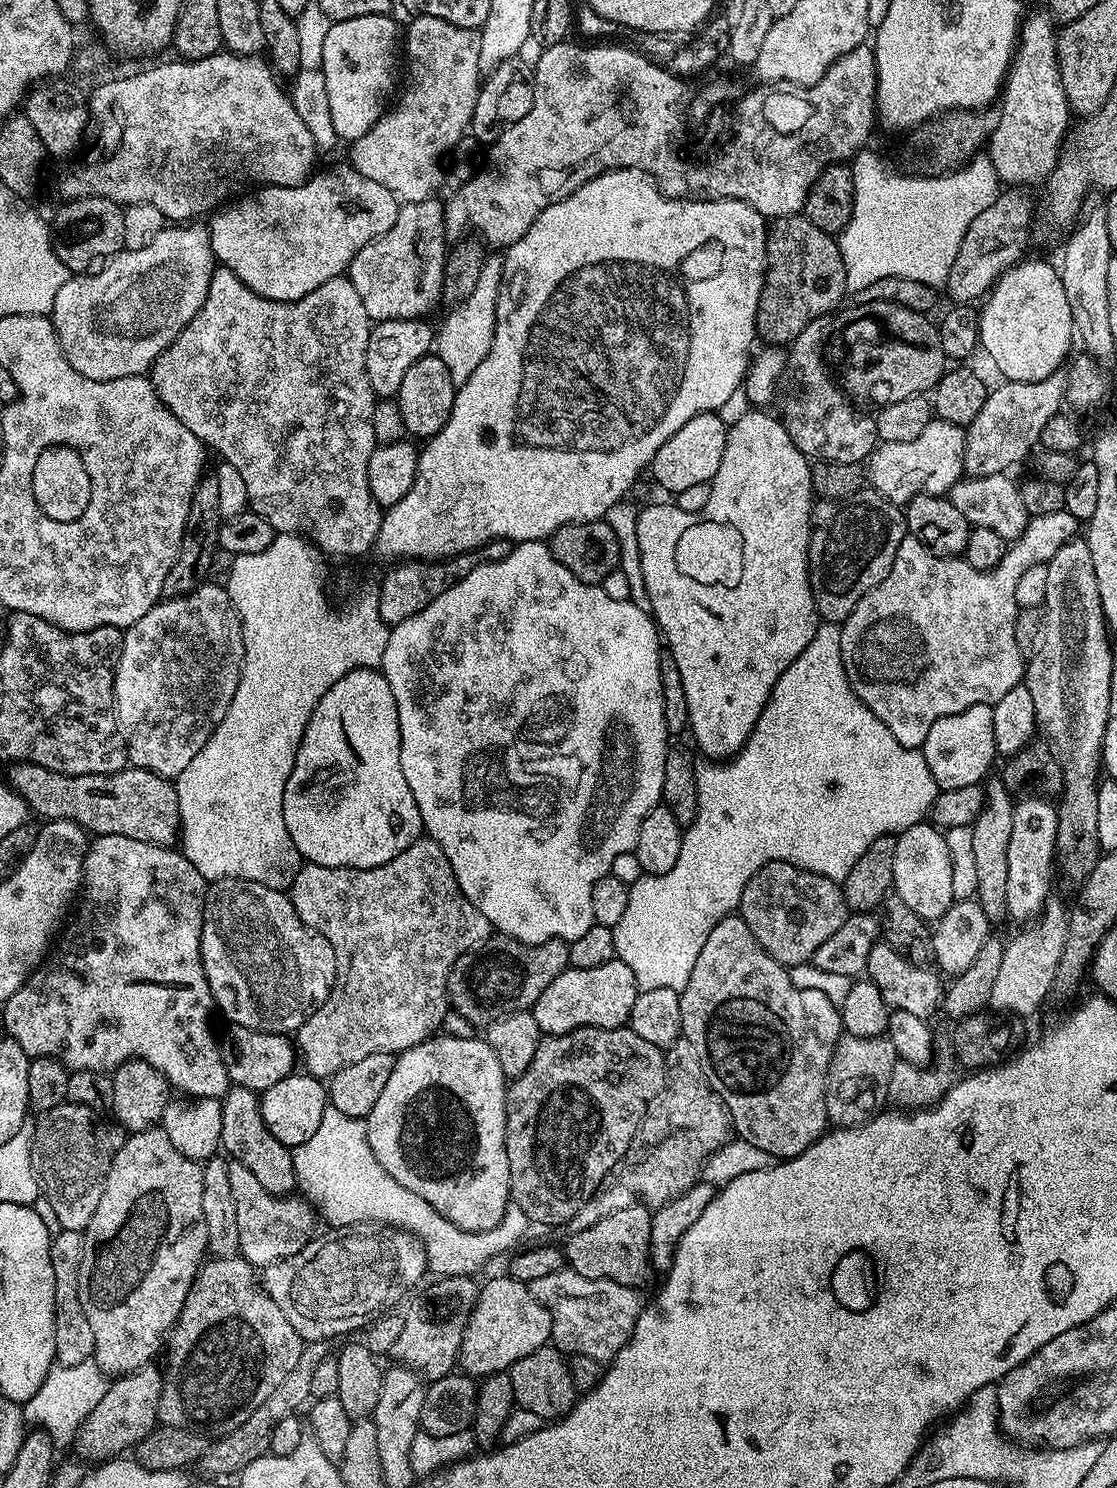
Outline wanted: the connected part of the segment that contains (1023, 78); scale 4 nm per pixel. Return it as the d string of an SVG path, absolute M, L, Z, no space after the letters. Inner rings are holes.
M1047 11L1044 12L1036 12L1030 17L1027 15L1018 30L1019 47L1014 53L1002 95L998 100L1000 110L998 126L986 145L986 154L990 162L994 162L997 176L1008 186L1028 186L1024 184L1036 184L1039 180L1040 183L1047 181L1049 174L1055 170L1060 160L1060 150L1070 128L1070 123L1068 124L1070 109L1060 81L1060 59L1056 49L1058 28L1053 17Z

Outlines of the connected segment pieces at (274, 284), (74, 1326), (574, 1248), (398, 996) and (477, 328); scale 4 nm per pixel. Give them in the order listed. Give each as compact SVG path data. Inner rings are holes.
M343 167L338 169L337 172L317 171L304 183L294 187L270 187L265 185L241 195L234 201L227 203L223 208L217 209L211 217L211 219L213 218L212 222L207 225L212 252L215 254L217 261L223 267L231 269L244 285L250 286L252 292L276 301L294 301L305 297L306 294L310 294L318 286L328 282L330 278L343 275L347 271L349 262L353 260L359 250L362 250L363 246L372 243L378 236L386 234L390 230L390 226L394 226L401 205L401 201L397 200L394 194L390 194L390 190L386 190L386 186L378 186L378 182L370 182L370 178L362 178L362 174L353 172L351 167Z
M57 1231L51 1237L50 1262L54 1270L54 1350L55 1363L62 1367L77 1366L92 1359L94 1354L94 1329L82 1311L82 1298L78 1298L78 1278L84 1253L84 1238L78 1232Z
M635 1204L626 1210L618 1210L581 1232L573 1232L567 1238L568 1245L562 1251L567 1267L586 1278L613 1280L622 1286L643 1289L643 1284L654 1276L652 1257L648 1254L652 1212L643 1204Z
M427 838L416 840L409 848L402 850L402 854L398 854L398 858L373 868L331 868L330 866L305 863L294 878L290 889L290 899L300 921L313 932L326 937L336 955L336 985L332 987L330 998L313 1016L309 1016L307 1022L294 1034L294 1043L298 1049L298 1060L302 1068L304 1064L303 1071L307 1075L317 1078L330 1078L338 1070L342 1070L362 1058L367 1058L370 1054L405 1052L406 1049L418 1046L423 1040L430 1040L437 1035L450 1010L448 1002L450 970L456 965L460 956L483 944L494 932L492 923L486 918L486 914L482 914L482 910L478 910L478 906L474 906L474 902L470 902L470 898L466 898L466 894L462 894L462 886L458 886L458 878L454 878L454 870L450 870L450 862L446 858L446 854L442 854L442 846L438 846L438 842Z
M489 255L482 266L482 275L478 278L478 283L474 285L474 291L466 302L455 305L452 312L444 321L440 328L434 332L434 354L442 358L446 370L450 370L450 382L457 386L464 384L474 370L478 370L478 365L482 363L482 358L490 354L490 342L494 342L494 326L496 325L496 303L500 293L500 276L504 272L504 266L499 255Z

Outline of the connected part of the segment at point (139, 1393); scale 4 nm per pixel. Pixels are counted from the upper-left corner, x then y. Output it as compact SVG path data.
M155 1363L142 1366L138 1372L132 1372L128 1376L122 1376L113 1379L108 1385L108 1392L90 1410L86 1422L78 1430L74 1441L75 1455L80 1458L84 1456L93 1456L96 1462L103 1462L116 1457L127 1450L135 1449L146 1434L150 1434L158 1427L156 1415L158 1414L158 1405L156 1395L162 1394L164 1389L164 1372L156 1369Z

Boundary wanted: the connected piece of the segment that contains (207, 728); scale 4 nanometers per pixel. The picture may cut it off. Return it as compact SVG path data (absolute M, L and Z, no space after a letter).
M201 582L194 592L161 599L138 622L123 629L124 641L116 667L114 694L116 722L128 747L128 759L137 768L145 768L159 776L175 778L186 770L194 754L206 746L210 734L226 718L238 678L244 665L244 639L240 615L228 597L223 584Z

